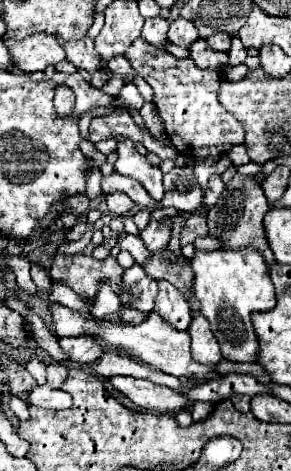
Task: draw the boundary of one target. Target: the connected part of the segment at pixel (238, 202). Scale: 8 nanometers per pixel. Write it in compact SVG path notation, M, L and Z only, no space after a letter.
M236 173L228 183L224 193L220 195L218 203L208 211L208 227L210 227L210 235L220 237L224 241L224 249L240 249L240 247L256 247L268 261L268 265L274 265L274 255L270 251L270 245L266 241L264 235L264 227L262 227L262 219L266 215L266 211L270 209L270 203L264 197L262 191L262 183L252 177L252 175L242 175Z

